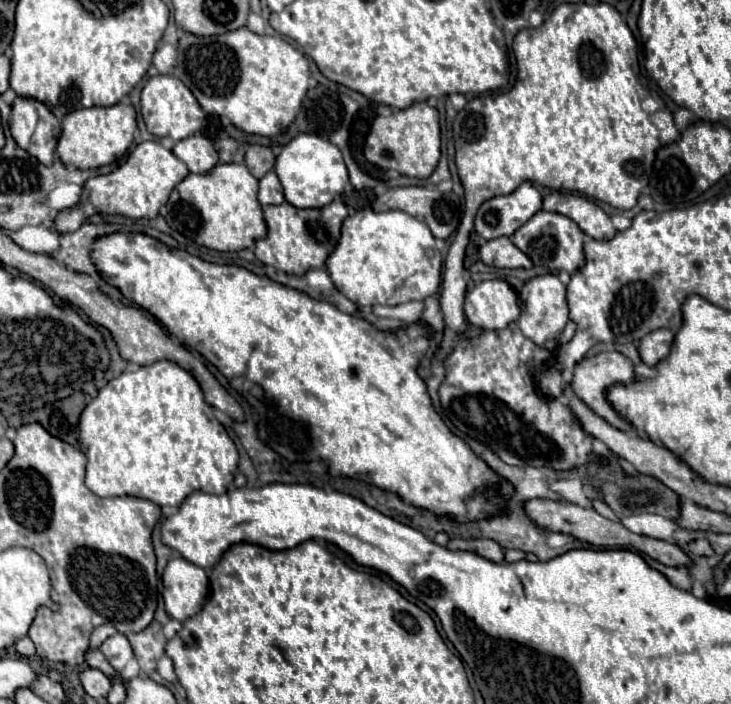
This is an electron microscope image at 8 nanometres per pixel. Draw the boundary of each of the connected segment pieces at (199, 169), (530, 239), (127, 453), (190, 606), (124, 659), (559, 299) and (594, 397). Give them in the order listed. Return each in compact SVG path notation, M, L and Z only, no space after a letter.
M202 133L178 141L172 151L188 165L190 173L206 173L218 163L218 153L214 151L210 139L206 139Z
M540 209L512 235L512 241L522 253L526 253L532 259L534 265L546 267L548 271L564 269L568 273L574 273L584 263L584 253L582 253L584 233L572 219L560 213L550 213L550 211Z
M158 361L138 371L126 371L108 381L98 391L98 397L84 407L78 429L81 451L88 457L85 485L98 497L132 495L160 507L180 505L192 491L220 495L228 489L238 469L238 449L212 415L212 407L204 401L198 381L172 361Z
M172 557L162 573L162 583L164 583L164 603L166 603L166 611L170 617L178 619L178 621L186 621L190 615L196 615L204 601L208 599L208 575L202 567L186 561L184 557Z
M116 633L116 635L108 637L108 639L102 643L100 651L102 651L104 657L110 661L110 665L116 667L116 669L120 669L120 671L122 671L122 669L126 667L126 663L134 657L132 647L130 647L130 641L128 641L126 635L122 635L122 633Z
M544 273L528 279L520 291L520 303L522 303L522 309L520 309L518 327L536 345L544 345L548 339L558 335L558 331L562 331L568 321L566 287L554 273Z
M604 351L604 353L598 353L594 357L584 357L576 367L574 367L574 373L572 373L572 379L570 379L570 387L572 391L576 393L578 399L584 401L584 405L588 405L596 415L600 415L604 421L608 421L612 427L616 429L622 429L622 431L628 431L630 429L630 423L620 419L618 413L612 409L612 405L606 401L604 397L604 391L608 385L612 383L630 383L634 381L634 369L632 369L632 361L626 359L622 353L618 351Z

